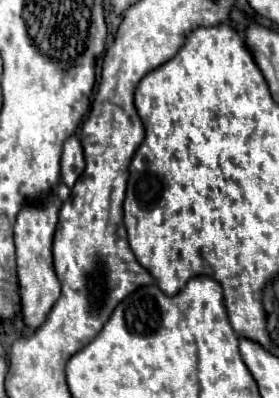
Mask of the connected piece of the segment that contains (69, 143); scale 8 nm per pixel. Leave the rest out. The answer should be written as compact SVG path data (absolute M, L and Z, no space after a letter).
M70 136L64 142L64 150L62 150L62 180L64 180L64 184L68 188L72 188L82 172L84 172L82 144L76 136Z

